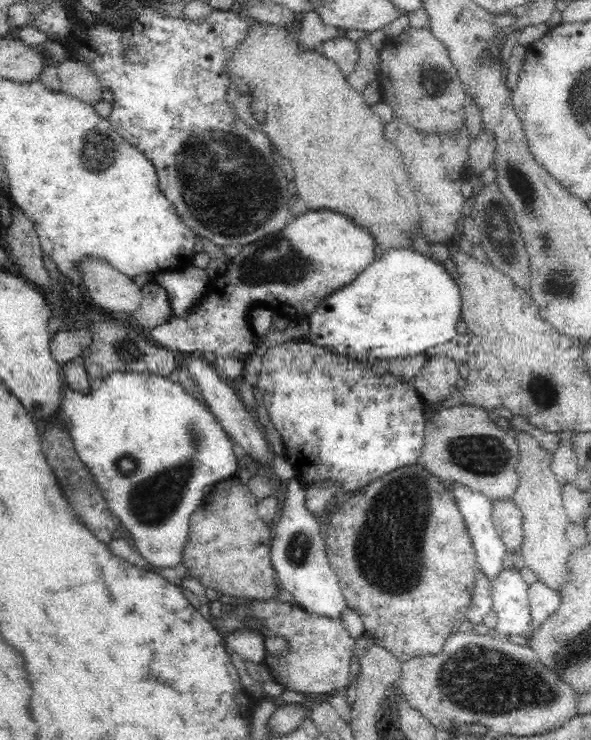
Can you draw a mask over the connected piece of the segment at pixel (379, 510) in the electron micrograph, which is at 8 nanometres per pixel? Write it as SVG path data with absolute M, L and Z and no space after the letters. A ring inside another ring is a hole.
M416 464L404 466L396 472L392 472L392 474L384 474L382 478L372 481L370 486L366 486L356 498L344 502L340 506L340 510L330 517L331 524L326 532L326 539L324 539L328 559L333 571L339 578L345 603L362 619L363 635L368 636L374 646L385 648L402 662L412 658L422 658L422 656L438 656L442 652L447 638L452 634L456 634L462 622L466 619L466 612L468 612L468 606L470 606L471 596L476 584L476 573L480 569L476 561L476 553L471 538L456 503L447 491L446 484L440 482L433 474L428 474L422 468Z

